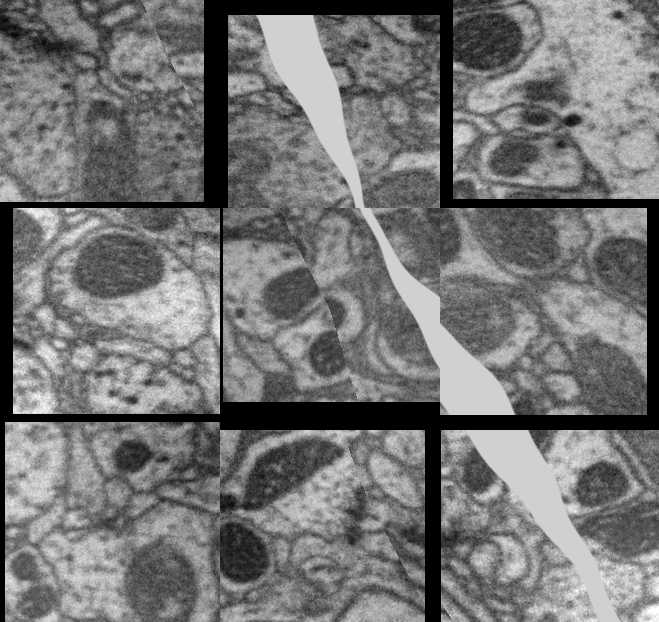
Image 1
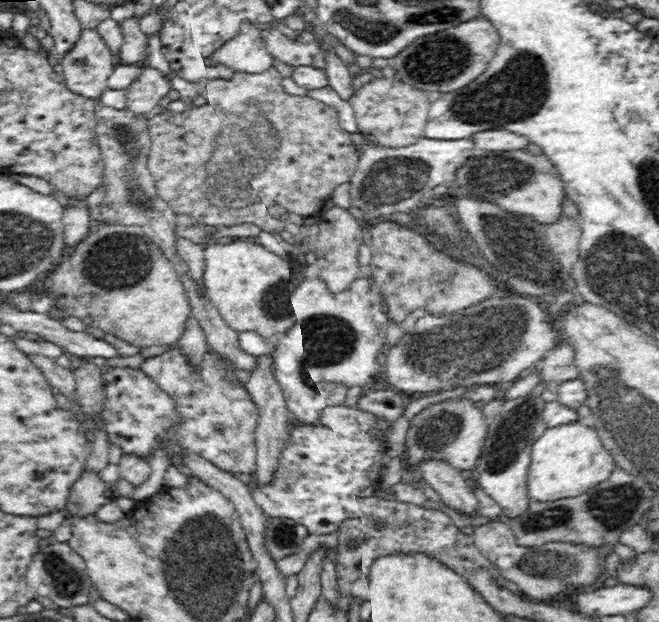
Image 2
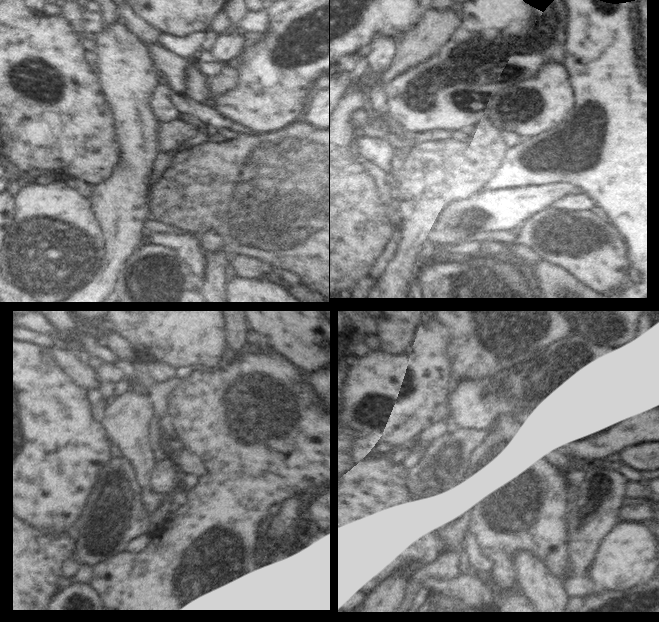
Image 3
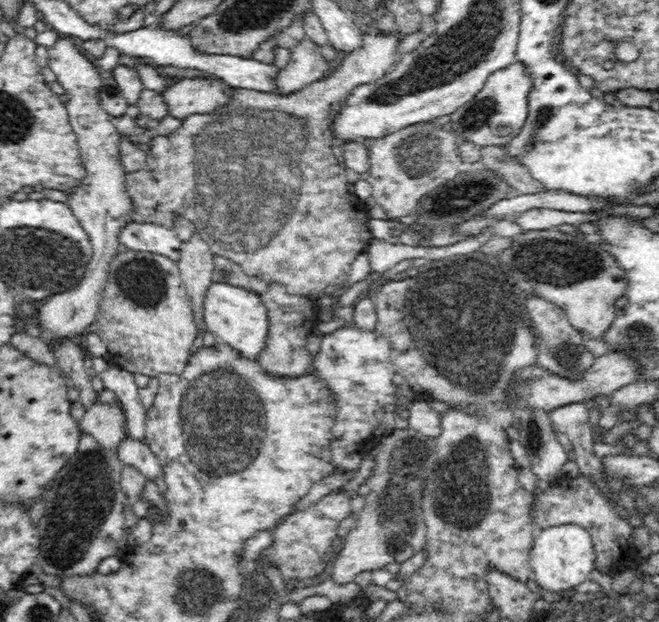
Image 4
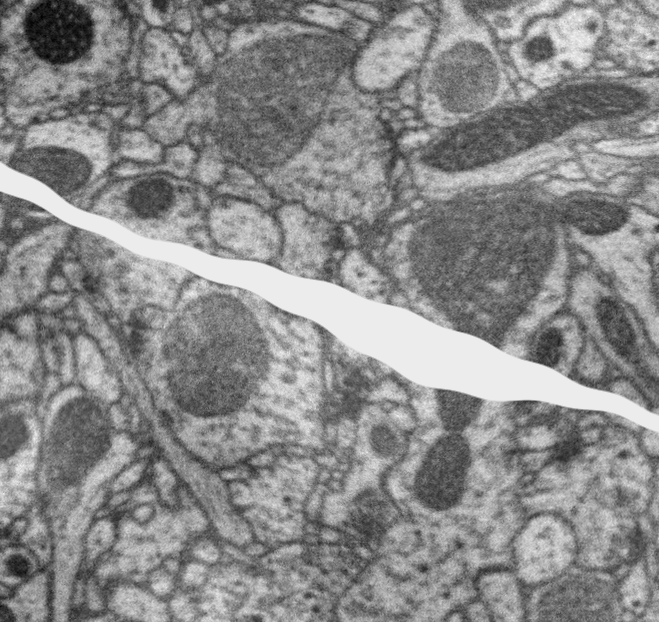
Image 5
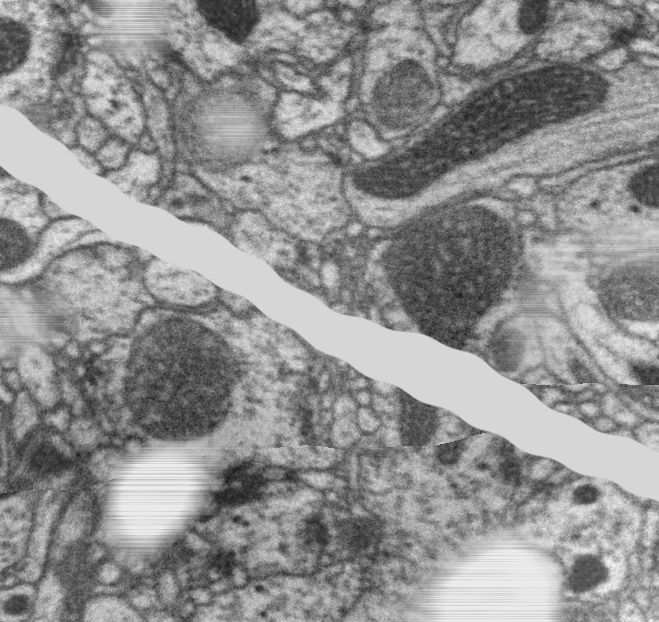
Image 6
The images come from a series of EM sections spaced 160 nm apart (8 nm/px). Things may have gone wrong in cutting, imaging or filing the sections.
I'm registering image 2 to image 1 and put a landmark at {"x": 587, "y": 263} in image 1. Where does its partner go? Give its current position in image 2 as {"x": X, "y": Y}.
{"x": 585, "y": 270}

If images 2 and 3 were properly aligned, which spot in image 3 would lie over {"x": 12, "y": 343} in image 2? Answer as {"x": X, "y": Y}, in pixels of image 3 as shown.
{"x": 62, "y": 359}

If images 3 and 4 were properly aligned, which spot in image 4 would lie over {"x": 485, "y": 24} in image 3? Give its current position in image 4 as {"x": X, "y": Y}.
{"x": 451, "y": 27}

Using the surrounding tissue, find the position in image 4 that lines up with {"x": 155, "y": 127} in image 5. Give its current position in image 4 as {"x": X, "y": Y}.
{"x": 127, "y": 204}

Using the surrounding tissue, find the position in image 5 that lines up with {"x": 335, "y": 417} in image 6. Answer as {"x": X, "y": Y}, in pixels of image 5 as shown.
{"x": 363, "y": 413}

